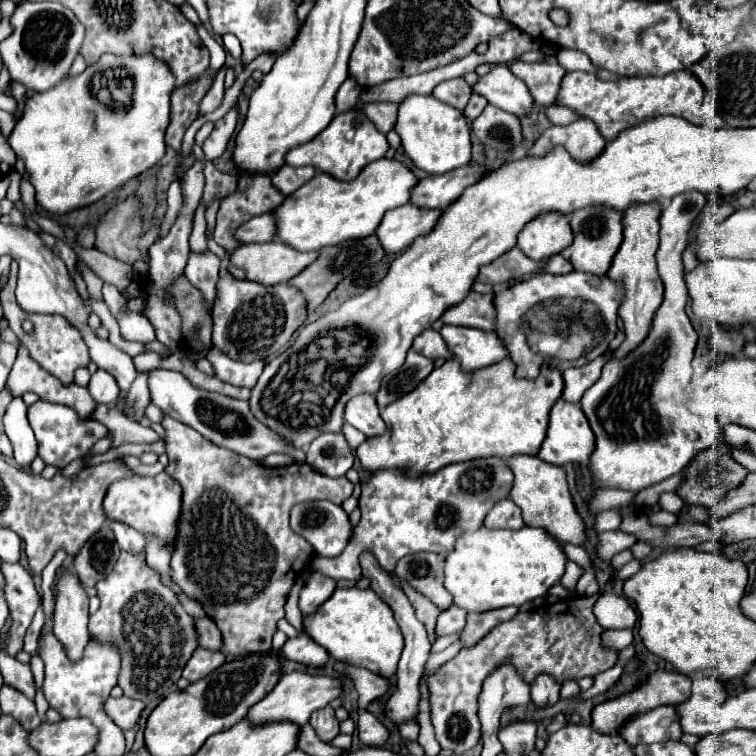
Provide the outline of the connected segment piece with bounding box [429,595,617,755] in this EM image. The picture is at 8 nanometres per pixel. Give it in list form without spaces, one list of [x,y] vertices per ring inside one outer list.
[[[593,595],[593,597],[571,597],[571,599],[565,599],[565,601],[553,603],[553,605],[541,605],[537,609],[527,611],[527,613],[517,613],[511,621],[505,621],[505,623],[497,625],[475,647],[461,649],[457,653],[457,657],[453,657],[439,671],[435,671],[429,677],[429,689],[431,689],[431,721],[435,725],[435,737],[437,737],[439,745],[443,749],[451,749],[455,755],[463,755],[465,751],[473,749],[479,743],[479,739],[481,739],[481,731],[479,731],[481,725],[479,725],[479,719],[477,719],[477,697],[481,693],[483,679],[503,659],[511,659],[513,665],[519,669],[519,673],[523,675],[523,679],[527,683],[531,683],[539,673],[549,673],[557,681],[563,683],[565,679],[571,679],[571,677],[581,679],[581,677],[587,677],[587,675],[597,675],[597,673],[609,669],[611,665],[615,665],[617,653],[603,649],[601,637],[603,637],[605,629],[595,621],[595,615],[593,615],[593,605],[595,605],[597,597],[599,595]]]

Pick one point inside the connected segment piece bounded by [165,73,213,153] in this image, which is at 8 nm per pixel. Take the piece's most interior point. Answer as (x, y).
(185, 102)

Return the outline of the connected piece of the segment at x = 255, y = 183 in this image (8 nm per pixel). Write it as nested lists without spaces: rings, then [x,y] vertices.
[[[239,175],[239,187],[233,195],[229,195],[227,199],[221,201],[219,205],[219,211],[217,211],[217,227],[215,227],[215,241],[229,253],[233,253],[233,249],[237,249],[241,243],[237,239],[233,239],[233,233],[237,231],[237,225],[257,217],[257,215],[263,215],[263,213],[269,213],[269,211],[275,211],[281,203],[283,203],[283,195],[273,187],[269,175]]]

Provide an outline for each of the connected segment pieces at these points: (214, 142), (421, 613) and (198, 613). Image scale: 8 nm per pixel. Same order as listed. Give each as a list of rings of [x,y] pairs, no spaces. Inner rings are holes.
[[[235,105],[235,107],[231,107],[231,111],[221,121],[215,122],[211,135],[205,139],[202,145],[206,160],[213,161],[223,154],[233,135],[233,129],[237,125],[237,117],[239,117],[239,111]]]
[[[403,581],[401,585],[403,585],[403,591],[405,591],[405,595],[409,597],[413,609],[415,609],[415,613],[417,613],[417,619],[419,619],[421,623],[425,623],[425,627],[427,627],[427,631],[429,631],[429,639],[431,639],[431,643],[433,643],[433,641],[435,641],[435,621],[437,621],[437,615],[439,615],[441,611],[439,611],[431,601],[427,601],[421,593],[417,593],[415,589],[411,589],[405,581]]]
[[[177,593],[177,599],[181,599],[181,605],[183,605],[183,609],[191,615],[191,617],[205,617],[205,611],[203,611],[203,607],[199,605],[199,601],[193,601],[191,597],[185,597],[185,593]]]

